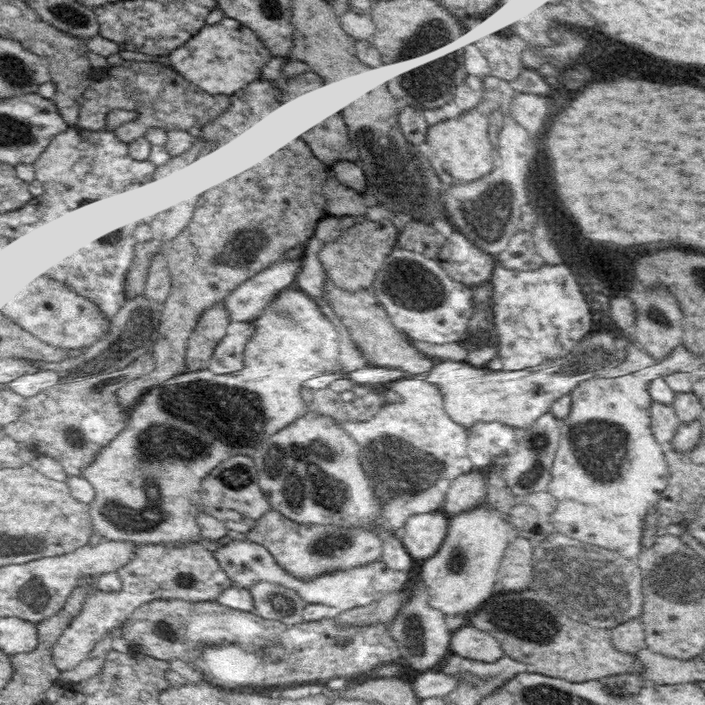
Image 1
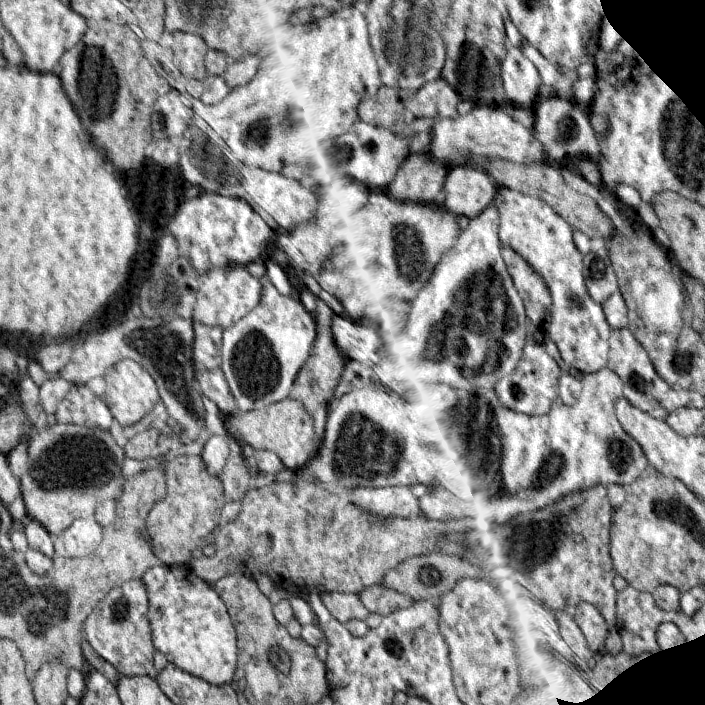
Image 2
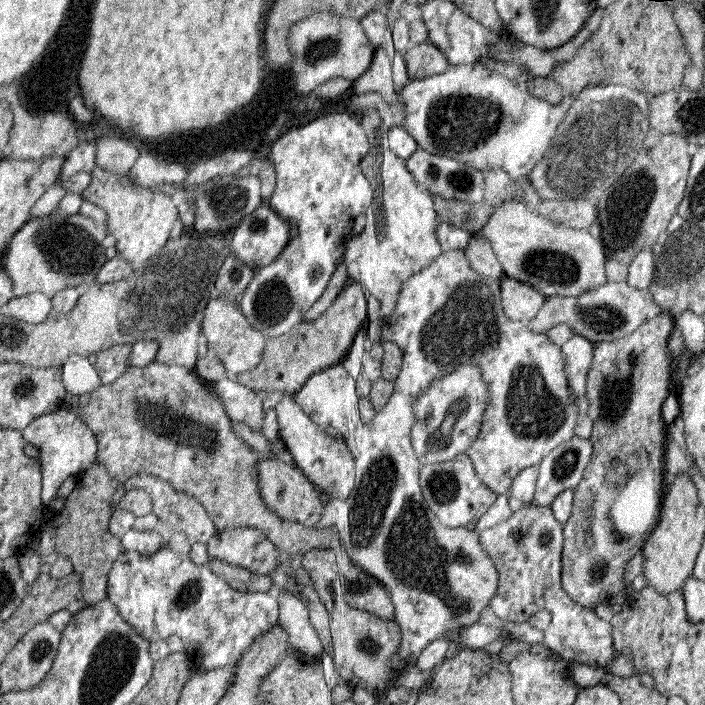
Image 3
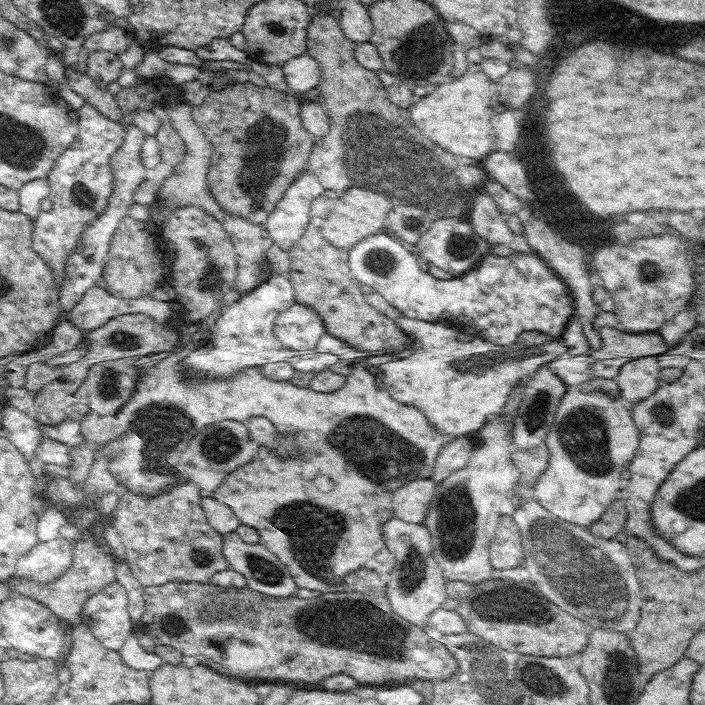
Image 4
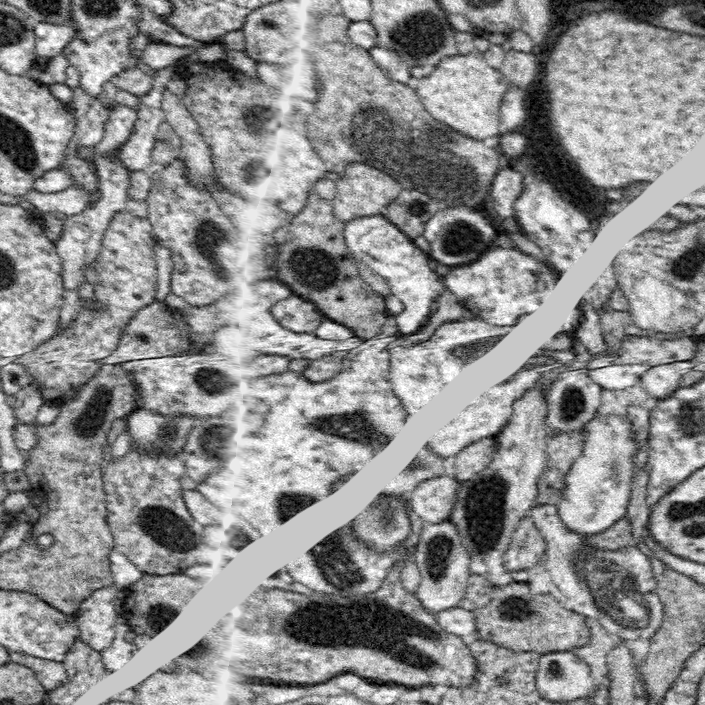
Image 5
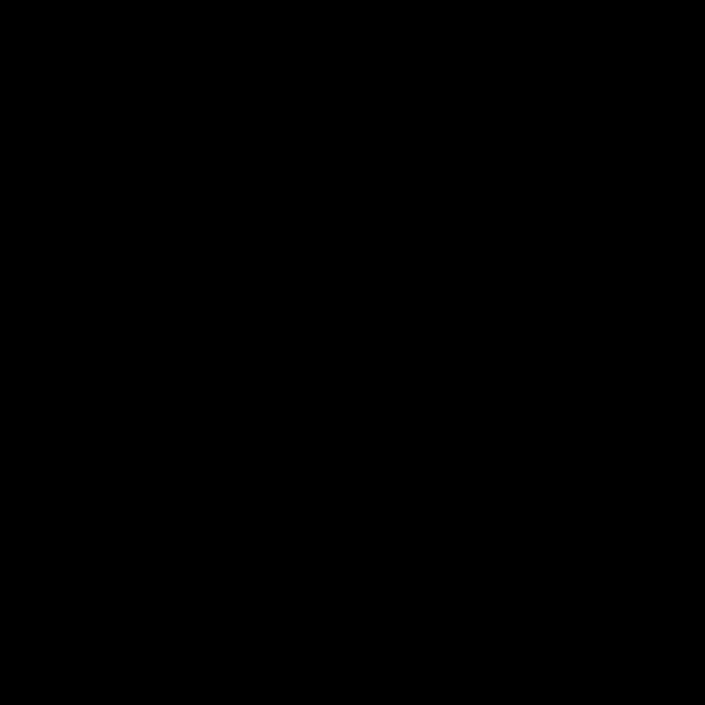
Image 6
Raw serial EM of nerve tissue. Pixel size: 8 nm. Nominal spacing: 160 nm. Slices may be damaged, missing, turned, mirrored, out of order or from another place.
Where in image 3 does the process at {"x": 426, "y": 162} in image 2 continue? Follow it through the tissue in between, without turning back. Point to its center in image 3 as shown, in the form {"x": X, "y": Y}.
{"x": 480, "y": 251}

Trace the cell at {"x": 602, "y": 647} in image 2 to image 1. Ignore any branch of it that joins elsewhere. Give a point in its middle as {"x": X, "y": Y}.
{"x": 5, "y": 408}

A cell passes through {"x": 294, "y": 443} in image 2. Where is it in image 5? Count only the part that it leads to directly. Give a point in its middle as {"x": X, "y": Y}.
{"x": 363, "y": 190}

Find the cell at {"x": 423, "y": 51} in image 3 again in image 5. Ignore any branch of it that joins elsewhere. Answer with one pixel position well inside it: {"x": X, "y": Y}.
{"x": 663, "y": 380}

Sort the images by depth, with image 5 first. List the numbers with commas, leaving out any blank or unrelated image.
5, 4, 3, 1, 2

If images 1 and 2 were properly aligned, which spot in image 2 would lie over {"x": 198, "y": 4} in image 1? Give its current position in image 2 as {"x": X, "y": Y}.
{"x": 159, "y": 670}

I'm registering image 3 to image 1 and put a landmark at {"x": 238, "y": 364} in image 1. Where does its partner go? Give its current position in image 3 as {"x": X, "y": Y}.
{"x": 338, "y": 475}

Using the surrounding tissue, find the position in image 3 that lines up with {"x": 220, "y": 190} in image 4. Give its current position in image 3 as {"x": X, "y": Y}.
{"x": 184, "y": 459}

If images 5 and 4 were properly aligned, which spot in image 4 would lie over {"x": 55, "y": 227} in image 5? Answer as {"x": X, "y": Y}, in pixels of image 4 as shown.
{"x": 60, "y": 229}

